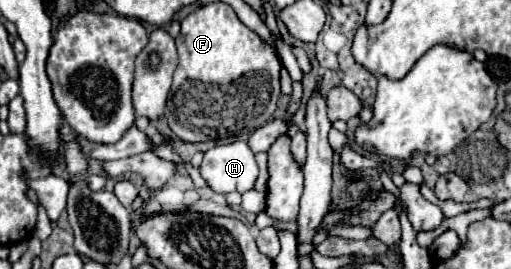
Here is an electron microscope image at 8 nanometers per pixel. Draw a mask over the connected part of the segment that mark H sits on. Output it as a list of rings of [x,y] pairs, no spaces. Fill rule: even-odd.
[[[245,140],[213,146],[205,152],[201,176],[205,178],[207,186],[217,194],[243,194],[251,190],[257,180],[255,154]]]

